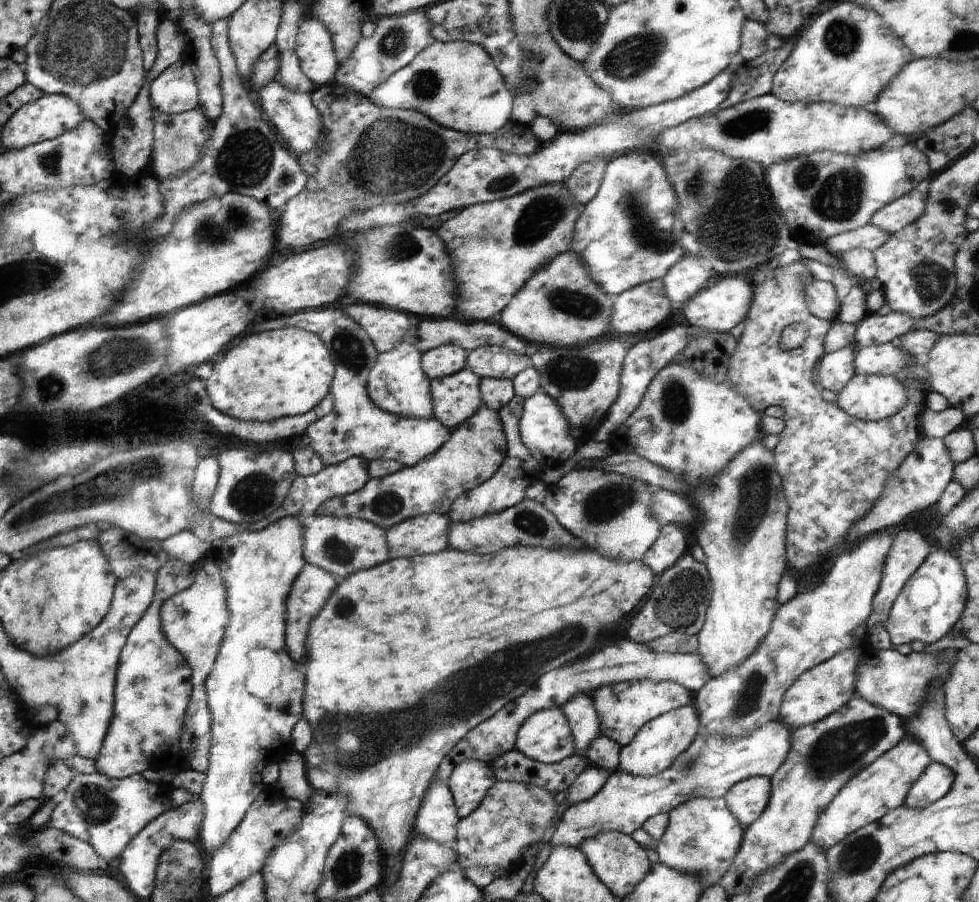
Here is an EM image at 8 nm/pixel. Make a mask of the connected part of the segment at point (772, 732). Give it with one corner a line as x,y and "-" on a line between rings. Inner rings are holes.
776,719
754,727
747,735
738,738
730,735
710,735
704,738
697,735
692,744
656,776
641,777
618,768
592,798
574,803
561,814
558,827
550,840
551,846
566,845
578,849
587,838
606,831
631,835
651,816
669,813
691,798
723,797
733,784
748,777
766,776
770,779
786,760
791,733
790,729

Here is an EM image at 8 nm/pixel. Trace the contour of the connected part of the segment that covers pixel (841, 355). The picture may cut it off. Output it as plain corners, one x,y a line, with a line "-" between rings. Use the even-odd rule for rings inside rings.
841,348
834,354
826,354
820,360
816,380
822,390
826,389
838,394
854,375
854,350

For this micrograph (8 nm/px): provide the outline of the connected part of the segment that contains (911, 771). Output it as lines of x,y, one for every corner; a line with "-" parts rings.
904,737
893,749
866,765
837,792
833,801
818,817
810,841
828,850
855,830
876,822
889,810
904,805
910,787
930,763
932,760
927,750
918,741

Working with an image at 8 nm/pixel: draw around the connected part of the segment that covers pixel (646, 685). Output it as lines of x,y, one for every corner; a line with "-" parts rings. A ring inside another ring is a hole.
639,680
601,686
593,696
600,721
600,735
626,746
636,736
638,730
648,721
654,720
665,712
682,708
693,703
693,694
685,686
672,681

